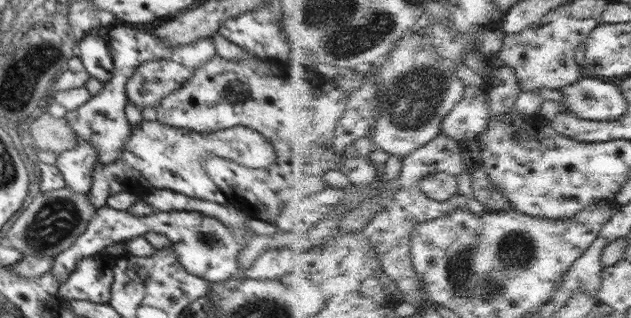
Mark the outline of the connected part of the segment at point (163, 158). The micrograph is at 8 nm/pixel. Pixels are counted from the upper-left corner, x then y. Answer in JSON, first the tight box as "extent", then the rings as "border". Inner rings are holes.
{"extent":[87,120,278,209],"border":[[[143,120],[140,126],[131,128],[130,140],[124,144],[120,160],[103,165],[98,158],[98,162],[93,168],[93,181],[87,197],[91,200],[92,207],[96,207],[96,209],[106,207],[107,198],[113,194],[122,191],[134,194],[130,190],[130,186],[134,180],[138,180],[142,176],[150,188],[144,192],[136,190],[134,196],[139,201],[142,201],[155,189],[170,189],[192,198],[228,205],[224,193],[203,167],[202,161],[209,156],[233,160],[248,168],[267,168],[273,162],[278,161],[271,142],[258,132],[244,126],[228,128],[204,137],[194,131],[165,126],[158,120]]]}

